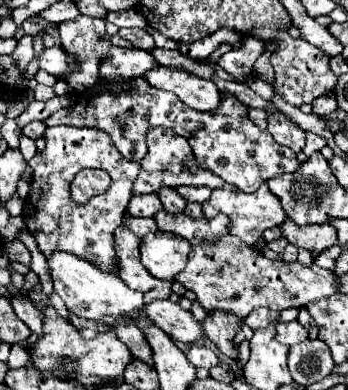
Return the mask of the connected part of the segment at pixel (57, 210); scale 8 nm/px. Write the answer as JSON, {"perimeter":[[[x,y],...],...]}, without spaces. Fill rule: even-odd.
{"perimeter":[[[54,126],[46,128],[44,134],[46,148],[40,156],[34,156],[28,164],[34,168],[30,182],[30,194],[24,206],[24,222],[30,234],[36,238],[42,254],[50,250],[66,250],[94,262],[106,274],[118,274],[118,258],[114,252],[114,230],[126,216],[126,206],[132,198],[132,184],[140,174],[140,164],[126,160],[112,140],[96,128],[76,128],[76,126]],[[82,168],[102,168],[110,174],[112,184],[100,196],[90,198],[84,206],[70,202],[70,184]]]}

